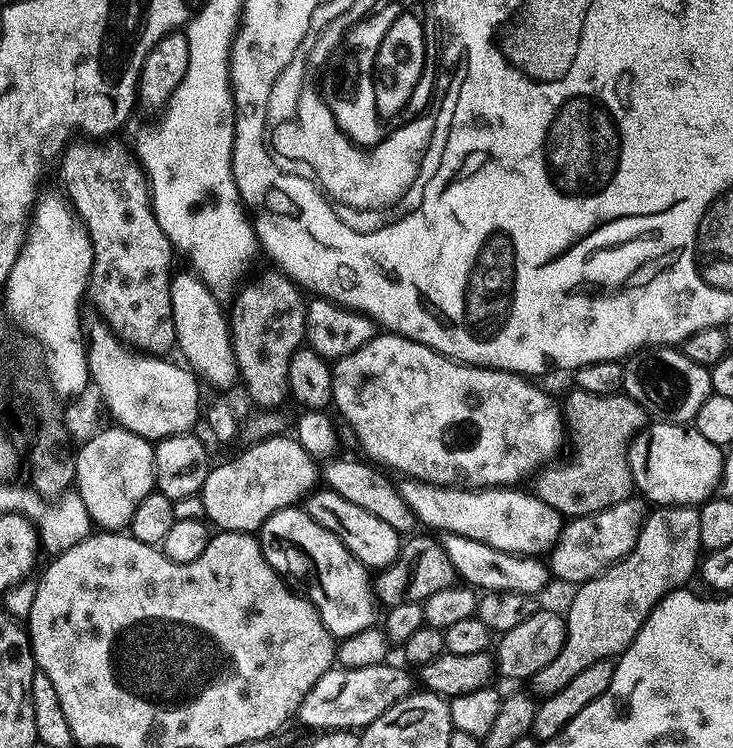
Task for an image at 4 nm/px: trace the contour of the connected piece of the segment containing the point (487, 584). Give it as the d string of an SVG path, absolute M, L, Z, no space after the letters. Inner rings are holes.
M454 536L443 537L444 548L450 554L450 560L456 567L459 577L465 585L484 592L519 592L535 597L550 581L550 568L543 559L534 556L515 556L513 552L494 550L474 538Z

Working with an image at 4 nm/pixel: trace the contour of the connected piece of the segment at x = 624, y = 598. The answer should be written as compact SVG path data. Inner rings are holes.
M660 506L649 511L644 518L644 528L638 534L636 547L633 548L630 555L601 572L593 580L583 581L575 589L576 597L573 598L568 612L566 611L568 637L558 658L554 658L554 662L550 662L550 666L542 666L542 670L538 670L530 677L530 685L532 684L530 692L533 697L552 696L592 663L619 657L621 652L628 649L630 642L634 642L638 630L646 622L646 618L652 613L656 603L668 593L683 589L687 585L684 583L691 576L697 575L698 561L702 556L700 535L698 534L699 517L699 511L692 506Z

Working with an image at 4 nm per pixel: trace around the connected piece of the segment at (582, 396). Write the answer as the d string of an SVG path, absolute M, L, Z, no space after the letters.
M572 390L568 402L564 402L562 408L566 415L567 429L570 431L570 444L572 440L576 453L573 454L569 464L564 464L561 468L547 467L535 477L535 480L537 479L535 495L568 518L594 514L598 510L606 510L618 502L629 499L634 492L634 460L628 457L628 447L640 431L641 433L645 431L650 420L649 413L645 412L641 404L623 394L599 396L579 390Z

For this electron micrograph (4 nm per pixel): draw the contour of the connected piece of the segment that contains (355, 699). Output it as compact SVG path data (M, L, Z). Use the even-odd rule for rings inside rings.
M386 662L350 669L336 666L311 687L296 716L312 728L320 726L322 730L362 730L390 706L409 695L414 688L412 680L414 684L413 675L411 678L404 669Z

